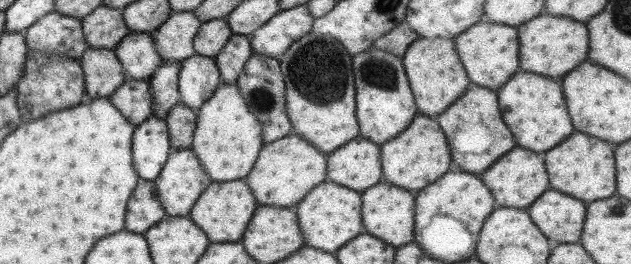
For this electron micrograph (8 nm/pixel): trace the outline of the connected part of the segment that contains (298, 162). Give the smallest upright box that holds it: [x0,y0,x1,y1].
[245,133,326,208]

